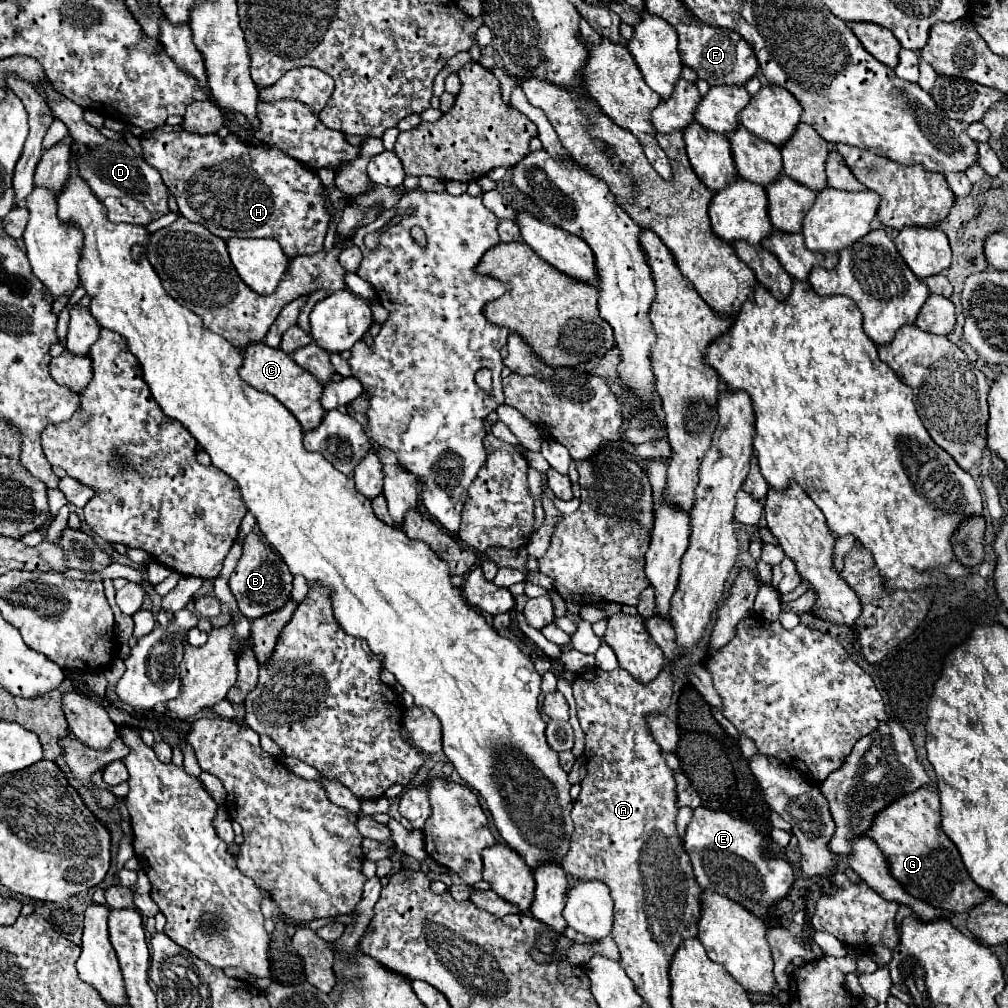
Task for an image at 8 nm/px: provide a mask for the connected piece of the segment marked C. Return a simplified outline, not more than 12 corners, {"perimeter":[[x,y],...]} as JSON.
{"perimeter":[[241,349],[239,377],[315,429],[323,385],[283,349]]}

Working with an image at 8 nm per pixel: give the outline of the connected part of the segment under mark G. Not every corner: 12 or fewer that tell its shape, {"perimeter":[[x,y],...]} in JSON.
{"perimeter":[[921,787],[869,835],[909,895],[949,913],[989,897]]}

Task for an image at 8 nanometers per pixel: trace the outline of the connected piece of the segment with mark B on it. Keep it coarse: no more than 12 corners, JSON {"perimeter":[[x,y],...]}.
{"perimeter":[[255,533],[229,579],[241,613],[291,601],[293,575]]}

